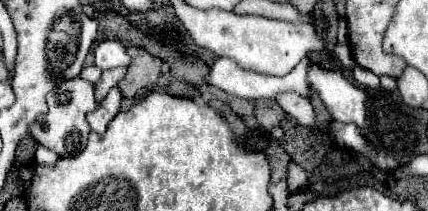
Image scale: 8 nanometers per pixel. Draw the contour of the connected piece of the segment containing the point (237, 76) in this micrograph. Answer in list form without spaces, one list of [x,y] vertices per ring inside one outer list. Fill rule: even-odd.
[[[306,57],[284,77],[272,77],[272,75],[262,75],[262,73],[256,73],[256,71],[246,71],[242,67],[238,67],[234,61],[226,58],[216,58],[206,81],[210,85],[218,85],[218,89],[230,93],[230,95],[236,95],[236,97],[242,97],[242,99],[262,99],[262,101],[276,101],[278,95],[282,93],[298,93],[302,97],[308,99],[310,95],[310,89],[306,85],[306,63],[310,63]]]

